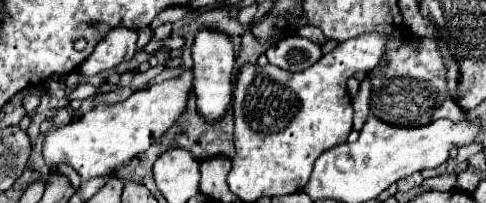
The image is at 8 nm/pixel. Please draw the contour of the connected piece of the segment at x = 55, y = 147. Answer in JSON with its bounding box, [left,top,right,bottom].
[43,70,193,180]

